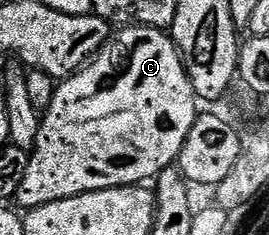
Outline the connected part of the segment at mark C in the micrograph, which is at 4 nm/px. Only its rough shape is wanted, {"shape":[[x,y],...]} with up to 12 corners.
{"shape":[[124,26],[42,111],[17,202],[176,165],[199,99],[170,33]]}

